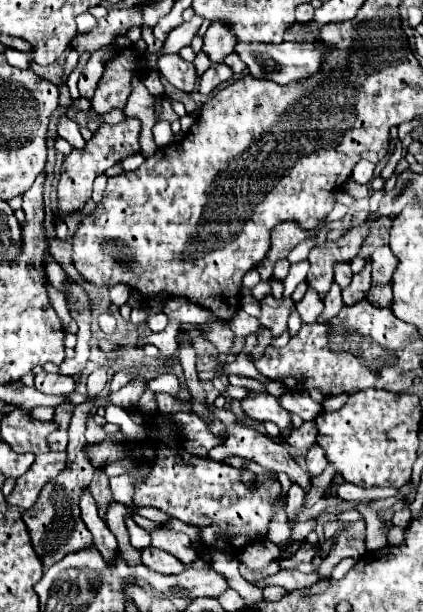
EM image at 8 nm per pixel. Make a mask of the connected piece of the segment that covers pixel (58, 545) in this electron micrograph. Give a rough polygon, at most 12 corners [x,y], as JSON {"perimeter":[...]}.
{"perimeter":[[108,369],[86,381],[76,407],[66,469],[22,513],[44,567],[92,545],[78,507],[92,483],[88,411],[106,393]]}

